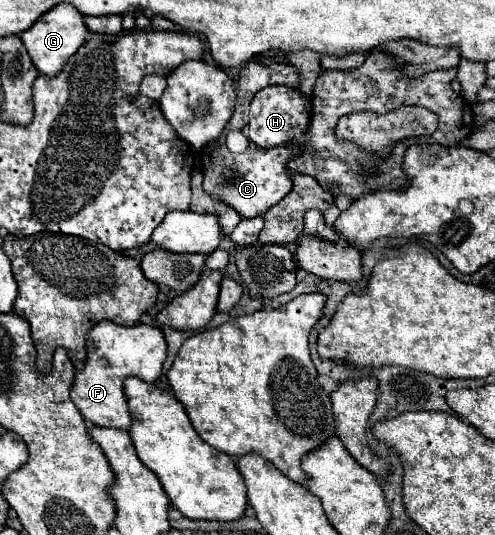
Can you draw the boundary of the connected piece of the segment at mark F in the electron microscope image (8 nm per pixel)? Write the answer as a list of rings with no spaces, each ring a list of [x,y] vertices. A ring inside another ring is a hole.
[[[100,320],[88,330],[86,356],[86,364],[80,372],[76,372],[70,388],[72,402],[90,424],[126,430],[132,418],[124,396],[124,378],[138,376],[146,382],[156,382],[162,372],[162,362],[166,360],[166,340],[162,330],[148,324],[120,326],[110,320]]]

